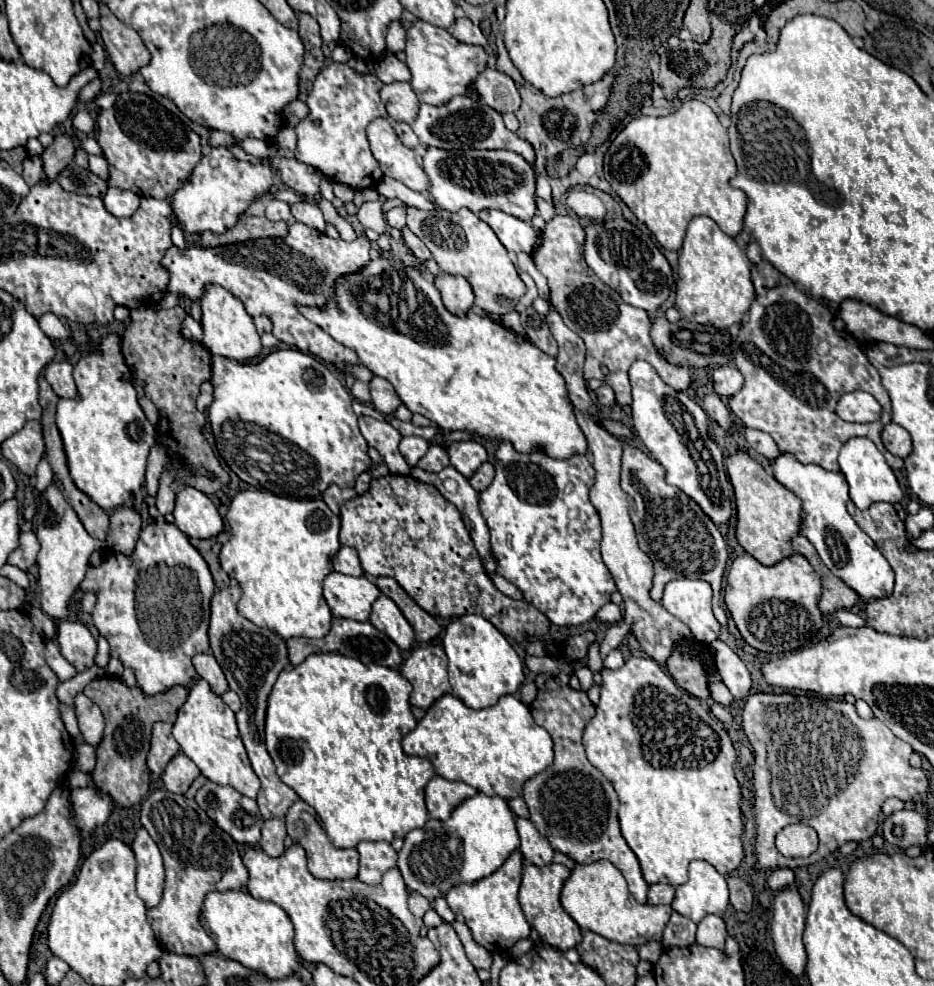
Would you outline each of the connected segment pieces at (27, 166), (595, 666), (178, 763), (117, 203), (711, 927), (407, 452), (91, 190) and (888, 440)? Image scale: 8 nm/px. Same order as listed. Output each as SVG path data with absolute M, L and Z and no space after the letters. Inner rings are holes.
M28 157L28 159L24 159L24 163L22 163L22 167L24 167L24 171L22 171L22 177L24 177L24 181L28 183L28 185L36 185L40 179L42 179L42 161L38 159L38 157Z
M594 643L592 645L592 649L590 649L590 653L588 653L588 669L592 671L592 673L598 673L598 671L602 671L602 659L600 659L600 655L598 655L598 643Z
M178 753L166 765L162 773L162 781L164 781L164 787L172 793L186 793L198 775L200 775L200 769L196 767L196 763L184 753Z
M108 187L106 199L102 201L106 201L106 211L114 217L130 217L140 205L140 197L136 193L122 191L118 187Z
M708 915L708 917L704 917L704 921L700 921L698 931L696 931L696 943L698 945L722 949L724 939L726 939L726 925L724 925L722 917Z
M402 437L398 449L400 449L402 457L408 461L408 465L410 467L416 467L416 463L428 451L428 441L424 441L422 437Z
M68 165L60 175L58 183L62 189L76 193L76 195L92 195L92 197L104 197L106 193L106 181L98 175L92 175L92 171L82 169L78 165Z
M888 423L884 427L882 441L884 441L884 447L896 457L906 459L908 453L912 453L912 437L910 437L910 433L906 429L902 429L900 425L896 425L896 423Z

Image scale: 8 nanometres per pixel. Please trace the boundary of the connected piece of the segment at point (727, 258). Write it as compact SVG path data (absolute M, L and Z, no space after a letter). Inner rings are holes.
M694 217L688 223L680 249L680 269L676 275L676 309L688 321L726 329L748 313L756 293L750 279L750 261L738 243L722 233L710 217Z

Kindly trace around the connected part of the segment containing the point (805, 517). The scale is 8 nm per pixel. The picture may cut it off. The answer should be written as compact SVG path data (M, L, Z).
M780 455L770 463L774 477L802 499L800 533L816 547L822 563L862 599L884 599L892 593L894 571L874 541L856 525L846 511L848 483L842 473L830 473L818 465L802 465L794 455Z

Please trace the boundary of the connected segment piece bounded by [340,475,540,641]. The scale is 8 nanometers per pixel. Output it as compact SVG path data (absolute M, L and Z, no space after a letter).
M410 475L380 477L380 479L372 481L370 491L344 503L344 509L340 509L340 523L342 523L340 543L350 545L358 551L364 573L370 577L394 577L398 581L398 585L426 613L432 613L434 617L442 617L442 619L476 613L476 615L482 615L488 621L492 621L492 625L496 625L512 641L524 641L526 637L532 635L532 631L536 631L536 629L532 629L532 625L534 627L540 625L540 621L536 621L534 607L530 607L526 601L514 601L514 599L502 595L492 585L492 581L488 579L488 575L482 567L480 555L474 549L470 533L466 531L466 527L462 523L458 509L450 501L446 501L436 487L420 483L420 481L412 479Z

